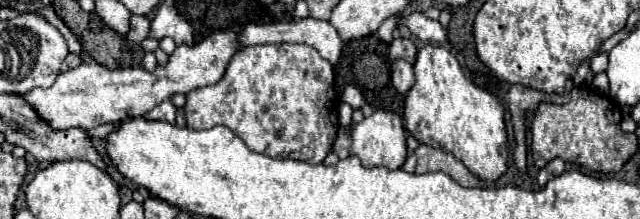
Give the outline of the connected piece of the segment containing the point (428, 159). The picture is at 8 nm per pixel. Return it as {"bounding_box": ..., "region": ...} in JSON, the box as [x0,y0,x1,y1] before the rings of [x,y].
{"bounding_box":[414,145,480,187],"region":[[[420,145],[414,153],[418,157],[418,167],[416,167],[418,175],[444,171],[446,175],[452,175],[452,179],[456,179],[456,183],[460,183],[462,187],[480,187],[480,179],[476,175],[472,175],[464,167],[464,163],[460,163],[452,153],[434,149],[428,145]]]}

